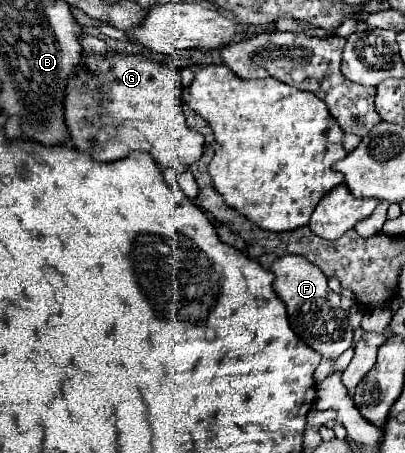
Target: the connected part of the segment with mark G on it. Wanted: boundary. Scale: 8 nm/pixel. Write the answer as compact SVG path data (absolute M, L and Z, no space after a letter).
M111 53L107 57L87 57L77 69L77 77L69 81L65 97L65 123L71 133L71 141L79 151L87 151L99 163L111 163L125 159L131 151L149 153L159 167L189 169L203 155L203 135L185 125L181 109L181 81L179 71L167 69L143 55Z

